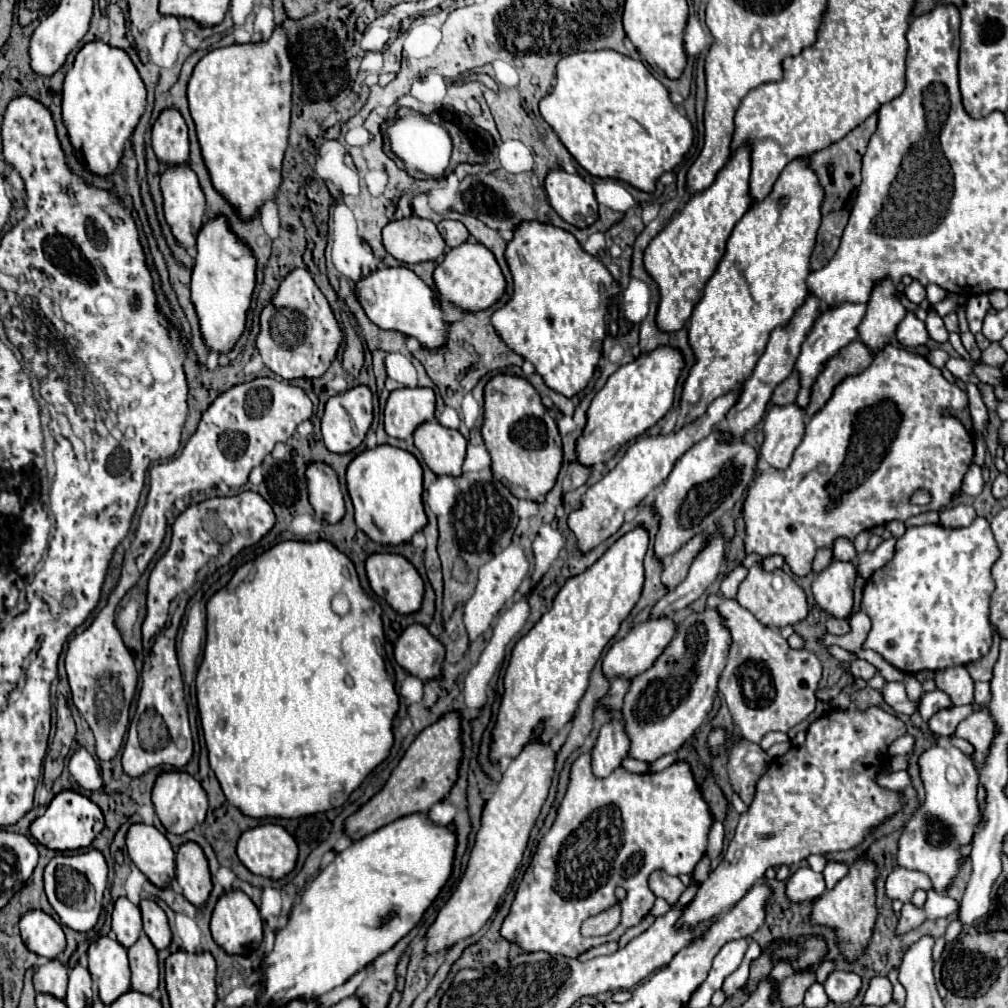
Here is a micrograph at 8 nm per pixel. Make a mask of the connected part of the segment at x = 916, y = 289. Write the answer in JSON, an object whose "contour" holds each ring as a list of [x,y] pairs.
{"contour":[[[913,280],[913,282],[911,282],[911,286],[909,286],[909,288],[905,288],[905,296],[907,296],[911,302],[921,304],[921,302],[925,300],[925,288],[923,288],[917,280]]]}

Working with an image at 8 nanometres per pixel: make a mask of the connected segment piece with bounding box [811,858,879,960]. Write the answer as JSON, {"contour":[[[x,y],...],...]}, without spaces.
{"contour":[[[861,858],[849,868],[849,874],[833,890],[827,890],[825,894],[821,894],[813,904],[813,914],[811,914],[813,924],[825,924],[835,930],[835,934],[839,938],[839,946],[841,946],[843,954],[847,956],[847,960],[855,960],[863,952],[863,948],[867,948],[867,944],[871,940],[873,924],[877,918],[877,910],[875,910],[877,876],[879,876],[879,872],[877,872],[875,864]]]}

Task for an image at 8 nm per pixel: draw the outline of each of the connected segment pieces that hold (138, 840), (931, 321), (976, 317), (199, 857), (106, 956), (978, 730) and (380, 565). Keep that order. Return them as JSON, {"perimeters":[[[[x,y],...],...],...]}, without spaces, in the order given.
{"perimeters":[[[[133,824],[127,834],[131,862],[157,888],[169,888],[175,878],[175,852],[169,840],[147,824]]],[[[931,304],[925,308],[927,310],[927,330],[929,330],[929,336],[935,340],[935,342],[947,342],[947,336],[949,332],[945,330],[945,324],[943,324],[943,318],[931,308]]],[[[977,294],[977,296],[971,296],[969,302],[967,302],[967,322],[969,322],[969,330],[973,334],[977,334],[981,330],[981,324],[983,324],[983,318],[987,314],[987,310],[991,308],[989,300],[987,300],[987,294]]],[[[187,842],[177,852],[177,884],[193,906],[203,906],[211,894],[211,872],[199,844]]],[[[99,938],[89,946],[89,972],[97,994],[105,1006],[111,1006],[121,994],[131,990],[127,950],[113,938]]],[[[989,710],[973,712],[963,722],[959,722],[955,736],[965,738],[975,746],[973,760],[977,762],[977,766],[981,766],[985,756],[989,754],[989,746],[991,746],[991,740],[995,736],[995,726],[993,726],[993,720],[989,716]]],[[[373,554],[367,558],[367,576],[373,592],[395,612],[413,614],[421,608],[425,586],[407,558],[399,554]]]]}

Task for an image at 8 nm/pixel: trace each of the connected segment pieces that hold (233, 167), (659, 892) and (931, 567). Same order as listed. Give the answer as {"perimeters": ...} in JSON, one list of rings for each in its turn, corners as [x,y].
{"perimeters":[[[[275,28],[267,42],[259,44],[233,44],[207,52],[193,70],[189,80],[187,98],[189,110],[197,128],[197,138],[203,162],[209,170],[213,188],[237,210],[245,222],[259,216],[261,206],[277,196],[281,186],[281,164],[289,136],[291,112],[291,70],[293,64],[287,54],[287,38],[283,28]]],[[[653,872],[651,874],[651,878],[649,878],[649,888],[653,890],[653,894],[655,896],[659,896],[659,898],[665,898],[671,906],[679,900],[679,896],[683,894],[683,890],[685,890],[685,884],[679,880],[679,878],[675,878],[675,876],[669,876],[669,874],[665,874],[665,872]]],[[[975,518],[967,528],[943,528],[941,524],[907,528],[905,536],[897,540],[895,556],[883,568],[879,568],[865,584],[861,612],[865,612],[873,626],[863,642],[865,650],[875,650],[891,666],[901,672],[915,674],[921,670],[945,670],[953,666],[967,666],[983,658],[991,644],[989,624],[989,600],[993,594],[991,568],[997,562],[999,550],[985,518]]]]}

